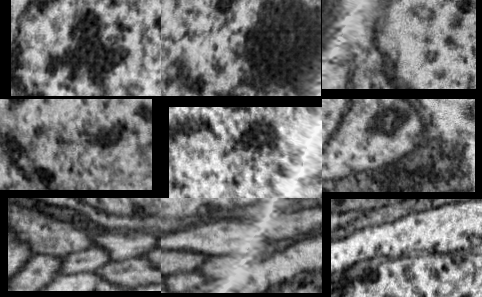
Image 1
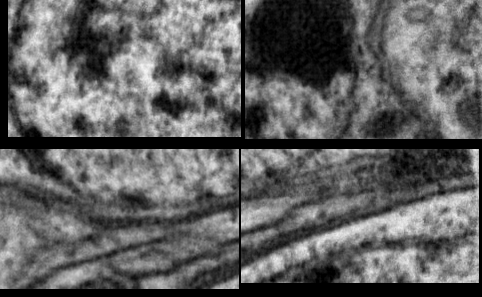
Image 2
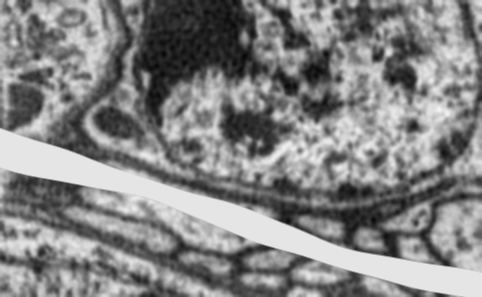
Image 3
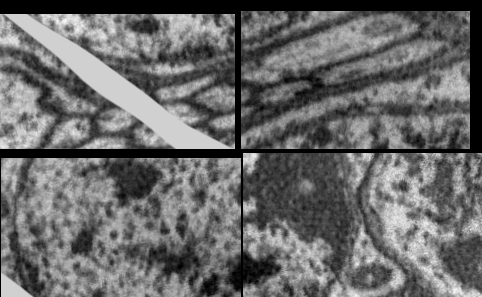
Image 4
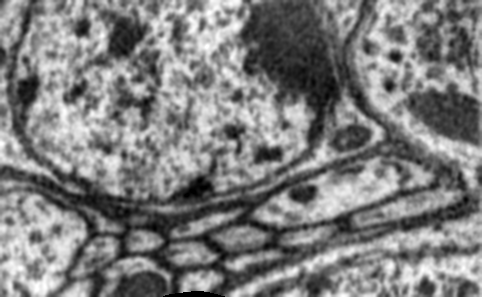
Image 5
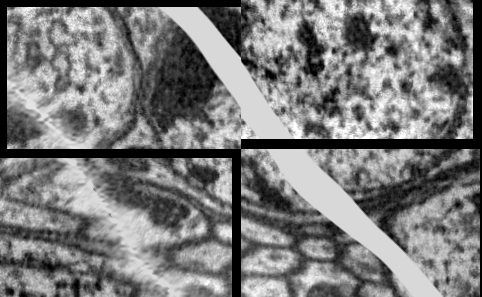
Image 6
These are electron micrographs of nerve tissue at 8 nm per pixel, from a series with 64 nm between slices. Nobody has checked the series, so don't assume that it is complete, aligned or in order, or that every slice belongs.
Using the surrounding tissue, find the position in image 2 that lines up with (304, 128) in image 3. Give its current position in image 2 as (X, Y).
(188, 125)

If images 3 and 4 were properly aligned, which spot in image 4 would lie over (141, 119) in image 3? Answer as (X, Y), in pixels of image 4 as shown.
(355, 269)

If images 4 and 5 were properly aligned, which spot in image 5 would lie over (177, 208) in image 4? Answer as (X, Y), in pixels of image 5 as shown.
(167, 63)

